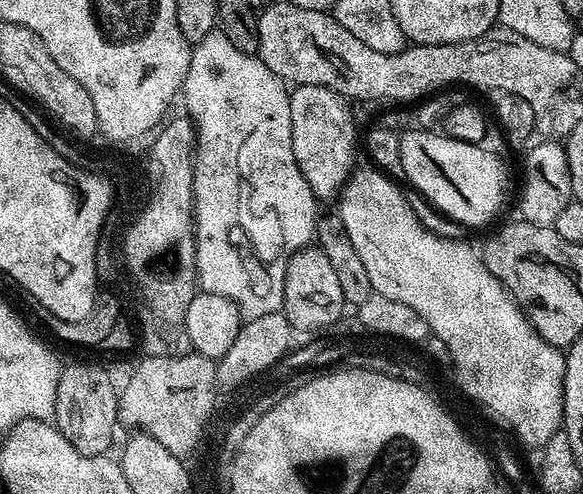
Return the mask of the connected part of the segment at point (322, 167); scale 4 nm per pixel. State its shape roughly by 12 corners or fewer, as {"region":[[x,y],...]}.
{"region":[[290,92],[291,143],[311,191],[336,198],[359,129],[346,98]]}

